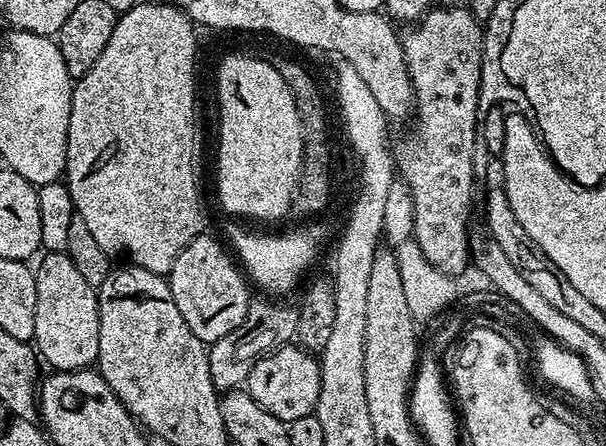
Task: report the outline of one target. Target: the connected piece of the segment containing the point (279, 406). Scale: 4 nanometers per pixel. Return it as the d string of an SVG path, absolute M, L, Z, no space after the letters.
M300 346L276 348L268 356L261 357L247 381L251 398L255 398L267 414L275 414L275 418L286 422L316 413L320 389L321 365L318 357Z

